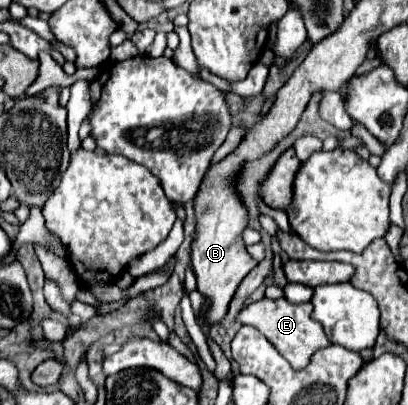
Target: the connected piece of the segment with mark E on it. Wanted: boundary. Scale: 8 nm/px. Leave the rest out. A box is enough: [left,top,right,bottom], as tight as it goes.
[237,298,331,370]

